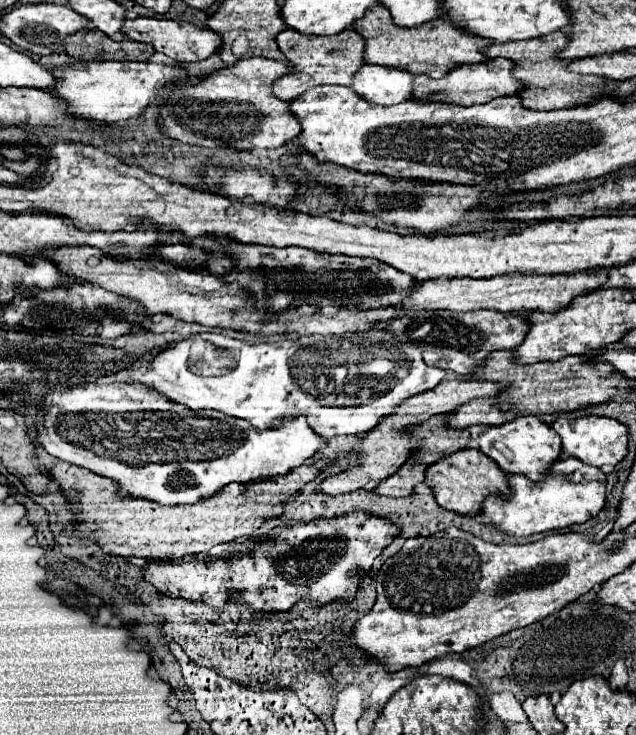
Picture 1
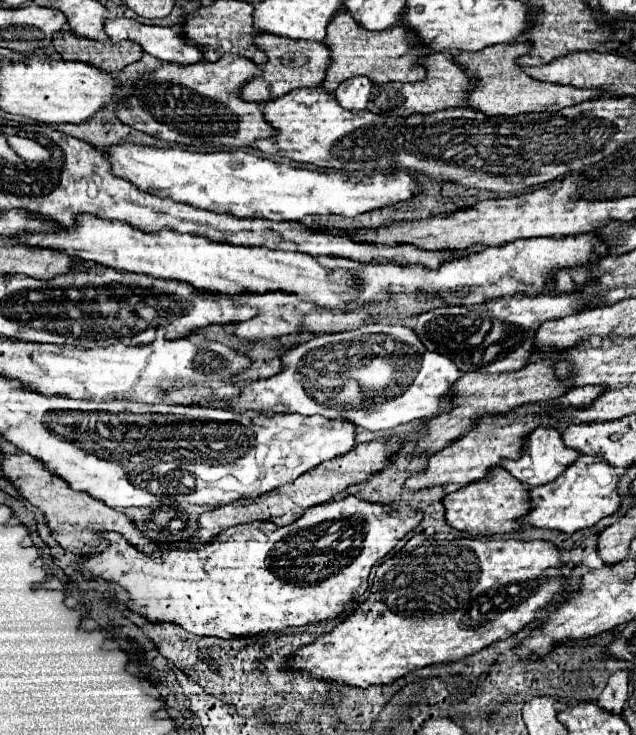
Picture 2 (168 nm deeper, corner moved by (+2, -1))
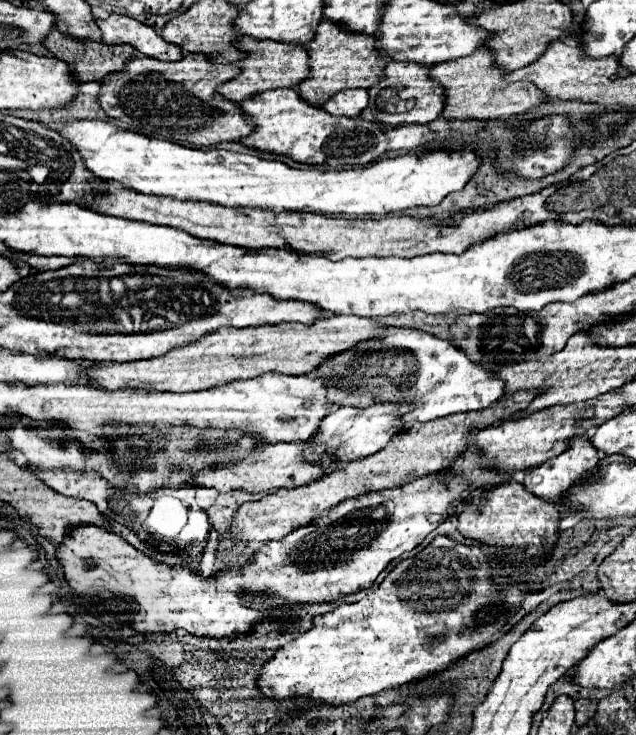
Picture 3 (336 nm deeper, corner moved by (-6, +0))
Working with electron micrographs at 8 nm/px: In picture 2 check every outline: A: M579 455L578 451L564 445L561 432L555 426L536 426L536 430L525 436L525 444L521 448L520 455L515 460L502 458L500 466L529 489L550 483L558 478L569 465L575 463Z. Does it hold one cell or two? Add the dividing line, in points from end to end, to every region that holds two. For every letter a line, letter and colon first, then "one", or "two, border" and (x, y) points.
A: one

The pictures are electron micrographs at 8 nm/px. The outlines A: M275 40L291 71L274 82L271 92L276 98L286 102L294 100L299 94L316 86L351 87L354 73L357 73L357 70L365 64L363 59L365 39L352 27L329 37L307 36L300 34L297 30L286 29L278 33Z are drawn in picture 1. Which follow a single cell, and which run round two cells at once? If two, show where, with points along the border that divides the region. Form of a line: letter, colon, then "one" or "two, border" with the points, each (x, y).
A: one

